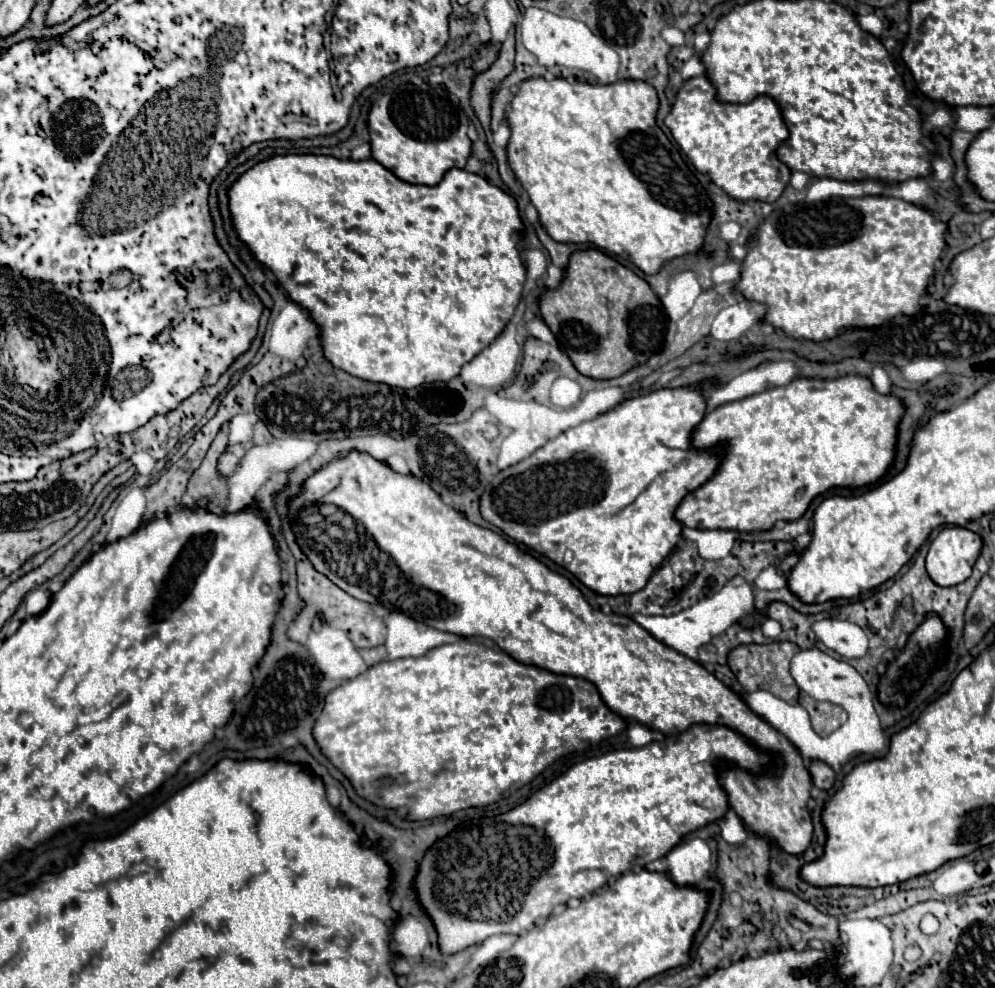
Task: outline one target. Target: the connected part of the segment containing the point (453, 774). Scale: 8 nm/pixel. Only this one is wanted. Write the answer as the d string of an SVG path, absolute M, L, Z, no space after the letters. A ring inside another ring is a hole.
M461 640L455 644L445 644L445 646L433 648L425 656L419 656L419 658L401 658L401 660L379 662L379 664L367 668L363 674L355 676L353 680L343 682L341 686L337 686L335 690L331 690L325 696L323 712L319 714L319 718L313 724L313 738L315 738L317 746L321 748L321 752L327 756L327 760L345 778L349 778L353 790L361 798L373 802L375 806L383 806L383 808L391 808L391 810L405 806L409 810L407 820L429 820L435 816L449 816L449 814L463 810L463 808L493 804L493 802L513 794L521 786L529 784L535 776L539 776L555 760L569 756L571 752L585 750L591 744L597 744L597 742L601 742L609 736L615 736L623 730L625 730L625 720L619 718L617 714L613 714L603 704L597 688L591 682L587 682L583 678L575 678L575 676L555 674L555 672L543 670L539 666L529 666L529 664L523 664L523 662L511 658L503 650L493 650L483 644L471 644L471 642Z

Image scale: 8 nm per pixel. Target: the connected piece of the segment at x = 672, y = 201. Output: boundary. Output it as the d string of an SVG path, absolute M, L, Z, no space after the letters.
M529 78L521 82L507 114L511 128L507 162L553 240L597 246L633 262L645 274L655 274L667 260L691 254L701 246L713 214L711 200L681 152L655 124L657 108L657 92L643 80L589 84L565 78Z

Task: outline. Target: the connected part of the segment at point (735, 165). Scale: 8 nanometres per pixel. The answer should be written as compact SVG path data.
M695 76L685 80L663 122L695 170L707 174L733 200L775 202L789 184L791 170L775 154L789 132L769 96L757 96L749 104L717 102L715 86L709 78Z

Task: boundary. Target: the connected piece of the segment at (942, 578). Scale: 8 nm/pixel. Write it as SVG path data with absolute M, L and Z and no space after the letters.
M947 526L929 546L927 572L939 586L961 584L971 576L973 564L979 554L979 534L961 526Z

